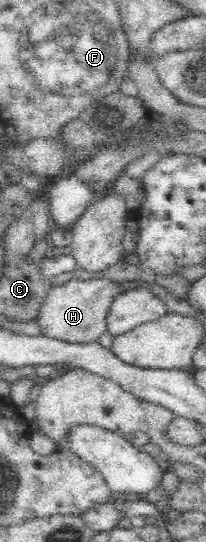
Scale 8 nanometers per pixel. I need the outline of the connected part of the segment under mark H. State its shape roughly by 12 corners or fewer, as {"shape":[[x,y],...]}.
{"shape":[[107,277],[53,286],[37,323],[67,343],[98,341],[123,291]]}

